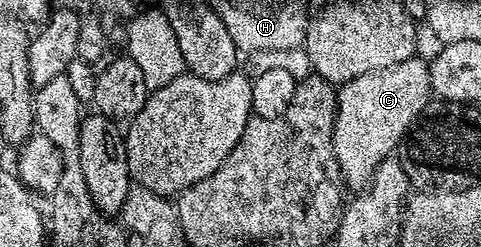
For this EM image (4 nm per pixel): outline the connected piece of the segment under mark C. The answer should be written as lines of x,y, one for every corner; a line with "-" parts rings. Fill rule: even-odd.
417,55
406,59
406,63
398,63
394,67
386,67
370,75
358,75
358,79
350,79
345,85
339,86
332,146
340,164
340,174
343,175
345,186
349,190
363,191
368,188
380,162
389,160
399,150
404,138
408,136
409,129
429,105
433,96
432,80
428,70
429,62
423,61
422,57

